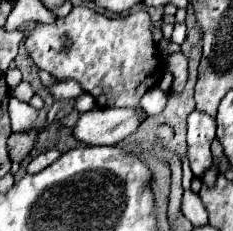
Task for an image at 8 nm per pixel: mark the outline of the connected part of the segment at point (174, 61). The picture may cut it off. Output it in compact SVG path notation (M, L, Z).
M175 52L165 62L167 62L167 70L173 74L173 86L171 86L173 92L171 94L179 94L187 82L187 58L183 52Z

